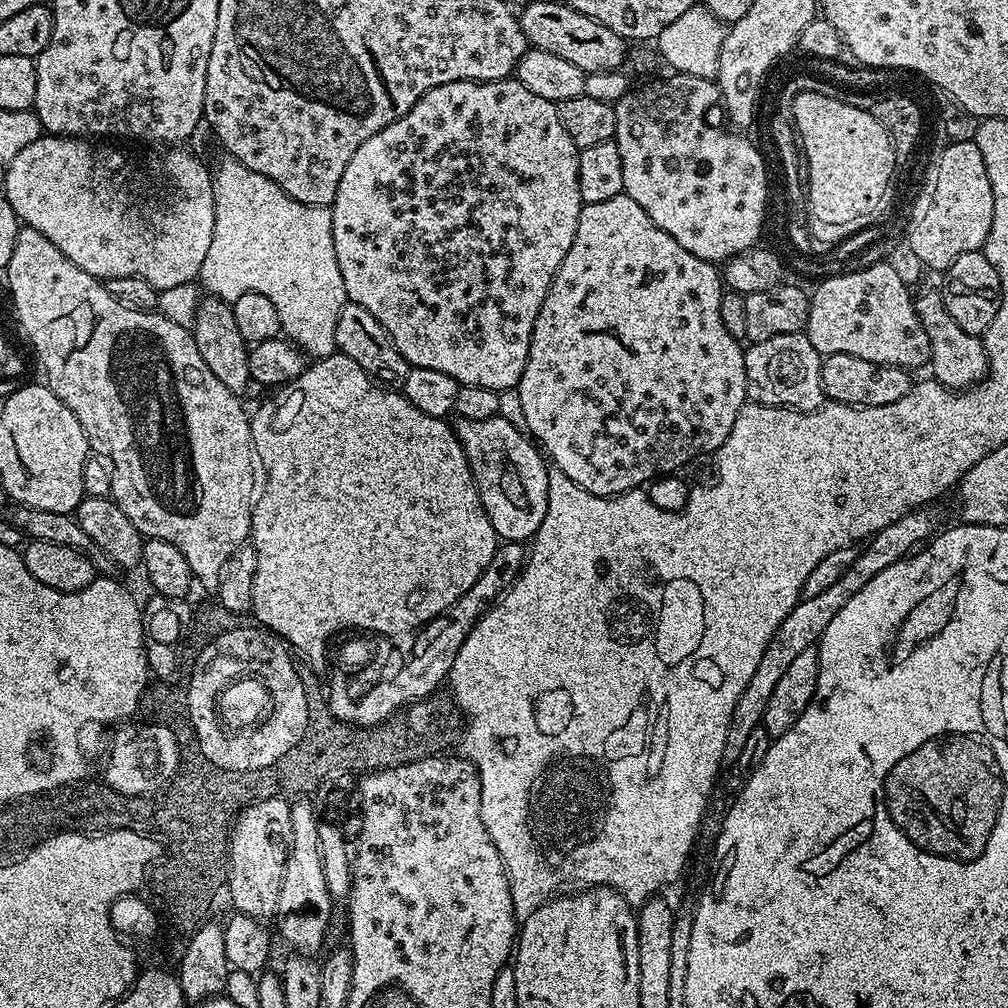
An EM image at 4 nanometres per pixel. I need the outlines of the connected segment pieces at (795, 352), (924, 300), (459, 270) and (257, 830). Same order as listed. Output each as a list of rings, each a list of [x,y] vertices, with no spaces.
[[[803,331],[778,334],[766,342],[744,348],[748,400],[765,408],[790,408],[793,412],[814,412],[825,403],[822,386],[822,357]]]
[[[939,291],[917,295],[914,300],[916,313],[920,315],[922,326],[930,338],[931,375],[944,387],[953,390],[968,390],[980,383],[990,372],[990,361],[984,349],[983,339],[966,334],[946,310],[946,302]]]
[[[518,79],[459,80],[458,82],[446,82],[442,86],[434,86],[434,90],[426,93],[405,116],[398,117],[394,122],[390,122],[390,126],[378,130],[378,134],[366,138],[366,142],[362,142],[362,146],[358,146],[358,150],[354,150],[354,158],[350,158],[350,162],[346,162],[346,170],[342,170],[342,182],[338,182],[338,190],[334,202],[330,205],[330,211],[332,214],[332,233],[334,234],[334,254],[338,258],[338,266],[342,270],[342,282],[348,291],[349,301],[370,310],[370,314],[374,314],[374,318],[378,318],[380,325],[388,331],[388,335],[396,343],[396,349],[408,359],[411,367],[442,370],[442,374],[450,374],[450,378],[454,378],[457,384],[461,386],[473,384],[499,393],[515,389],[520,383],[520,376],[524,373],[524,367],[528,361],[528,347],[532,341],[532,327],[536,324],[536,316],[540,313],[540,308],[548,296],[548,289],[552,286],[552,280],[556,277],[560,263],[566,258],[566,254],[574,242],[574,234],[578,230],[578,218],[582,207],[580,191],[578,190],[579,157],[576,144],[570,138],[570,134],[566,134],[566,130],[562,127],[562,118],[558,118],[556,104],[551,100],[541,98],[538,94],[533,94],[530,90],[526,90],[526,86],[522,86],[522,82]]]
[[[279,796],[271,797],[268,800],[258,800],[255,803],[240,808],[238,815],[235,817],[234,823],[231,825],[231,835],[228,841],[228,882],[226,887],[226,895],[232,899],[232,904],[237,913],[241,916],[252,916],[254,919],[261,922],[267,921],[267,916],[270,918],[277,915],[277,908],[279,906],[279,887],[282,886],[284,867],[287,862],[287,854],[289,848],[289,840],[291,834],[291,808],[292,804],[287,799]]]

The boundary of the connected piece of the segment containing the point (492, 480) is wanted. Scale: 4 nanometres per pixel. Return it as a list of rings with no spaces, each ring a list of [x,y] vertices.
[[[500,416],[481,420],[457,419],[454,431],[464,447],[480,501],[497,537],[504,542],[531,541],[542,526],[542,518],[546,518],[548,509],[550,468],[541,449],[521,429]]]

